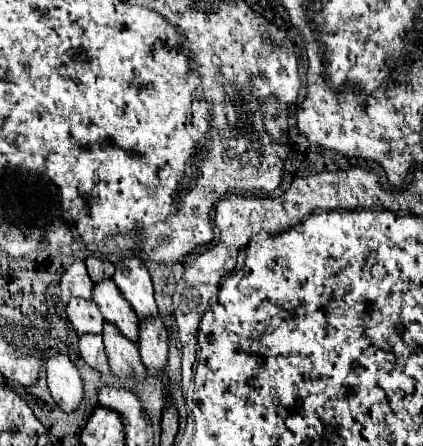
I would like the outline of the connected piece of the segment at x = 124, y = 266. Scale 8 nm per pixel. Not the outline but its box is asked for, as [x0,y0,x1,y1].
[113,257,157,319]

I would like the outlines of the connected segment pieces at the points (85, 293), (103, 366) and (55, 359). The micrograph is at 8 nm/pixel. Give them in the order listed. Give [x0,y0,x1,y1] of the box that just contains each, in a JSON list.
[[61,259,93,303],[79,333,109,373],[45,353,83,413]]

